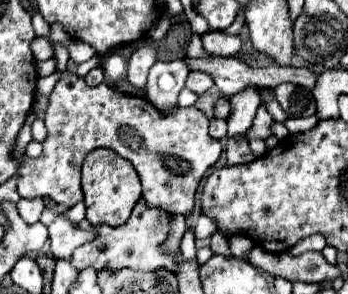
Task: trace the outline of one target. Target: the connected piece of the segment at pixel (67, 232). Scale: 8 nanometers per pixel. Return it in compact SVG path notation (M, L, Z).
M59 215L49 227L49 245L55 259L69 261L73 251L85 243L89 243L95 235L93 231L83 231L73 225L65 215Z

